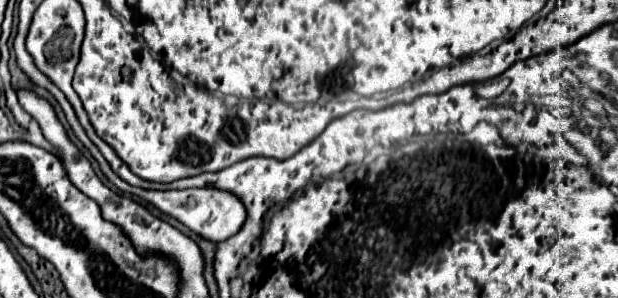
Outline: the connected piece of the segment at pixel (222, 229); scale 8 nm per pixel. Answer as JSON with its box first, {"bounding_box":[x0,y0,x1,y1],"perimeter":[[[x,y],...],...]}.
{"bounding_box":[101,168,247,242],"perimeter":[[[111,168],[101,170],[109,182],[113,182],[119,190],[127,192],[127,194],[135,194],[147,202],[151,202],[153,206],[157,206],[161,212],[177,218],[179,222],[183,222],[189,230],[201,234],[203,238],[211,240],[211,242],[223,242],[231,236],[235,236],[241,230],[241,224],[247,218],[247,212],[243,208],[243,202],[239,200],[239,196],[231,194],[231,192],[223,192],[223,190],[207,190],[207,188],[193,188],[193,190],[143,190],[143,188],[135,188],[129,186],[127,182],[123,182],[119,176],[111,174]]]}

